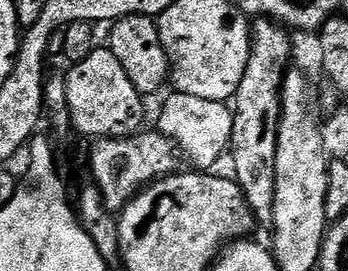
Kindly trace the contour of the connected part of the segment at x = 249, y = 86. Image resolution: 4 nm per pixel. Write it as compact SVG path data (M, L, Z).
M271 19L251 22L252 50L246 75L238 83L234 98L233 137L230 146L232 173L236 186L242 191L257 226L271 226L276 202L278 175L278 131L280 130L280 91L284 87L288 60L292 57L292 37L285 26Z

